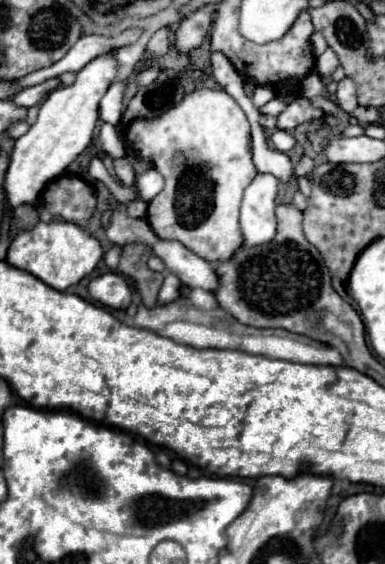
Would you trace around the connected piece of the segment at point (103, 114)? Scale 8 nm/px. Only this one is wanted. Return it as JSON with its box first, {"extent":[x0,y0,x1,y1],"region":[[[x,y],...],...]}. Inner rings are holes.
{"extent":[100,82,128,126],"region":[[[114,82],[108,92],[104,94],[104,98],[100,100],[100,118],[104,122],[110,122],[116,126],[116,122],[122,120],[124,114],[124,92],[126,92],[128,84],[126,82]]]}

